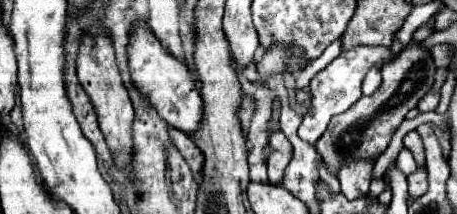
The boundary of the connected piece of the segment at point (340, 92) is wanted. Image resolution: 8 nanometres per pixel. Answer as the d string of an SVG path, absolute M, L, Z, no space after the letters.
M352 47L346 53L340 53L340 57L336 57L324 71L320 71L312 81L310 81L310 91L312 91L312 101L310 101L310 109L302 119L302 125L298 129L298 135L308 141L308 143L316 143L318 137L326 131L330 119L346 109L350 109L360 97L360 85L364 75L368 73L370 67L374 67L376 63L380 63L382 59L390 57L390 49L386 47Z

